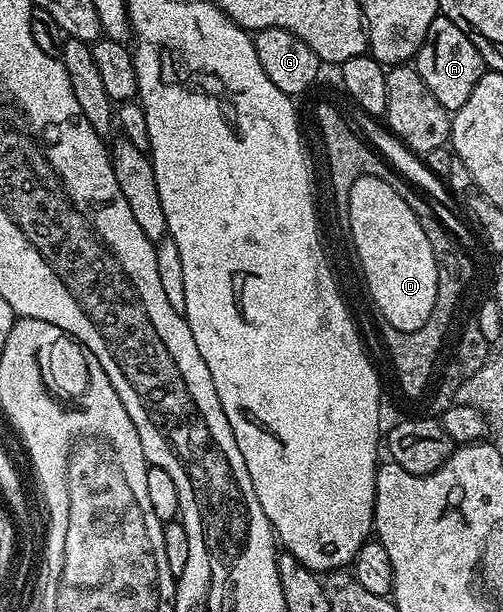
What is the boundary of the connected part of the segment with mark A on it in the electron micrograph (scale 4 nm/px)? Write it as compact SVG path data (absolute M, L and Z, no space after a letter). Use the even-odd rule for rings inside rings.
M442 16L429 24L429 32L425 32L425 40L414 56L413 65L421 80L425 80L425 88L437 96L437 104L449 112L459 110L461 104L473 96L473 88L477 88L485 73L483 57L477 52L473 40L469 40L453 20Z

